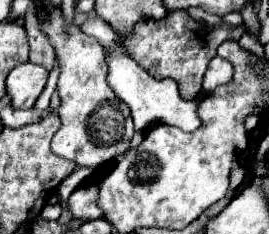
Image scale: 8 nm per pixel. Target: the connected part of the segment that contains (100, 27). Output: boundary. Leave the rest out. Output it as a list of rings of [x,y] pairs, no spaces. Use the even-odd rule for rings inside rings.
[[[94,16],[92,20],[86,20],[82,26],[84,34],[92,34],[106,50],[106,60],[108,60],[108,84],[112,86],[112,90],[116,92],[116,96],[120,96],[120,100],[124,100],[130,110],[132,110],[132,118],[134,118],[134,126],[136,130],[144,132],[148,124],[168,124],[168,126],[176,126],[184,132],[194,132],[196,128],[200,128],[200,116],[198,116],[198,104],[196,102],[188,102],[182,100],[178,94],[178,86],[174,80],[164,78],[164,80],[156,80],[152,78],[140,64],[136,64],[122,48],[120,42],[116,40],[116,32],[114,28]]]

